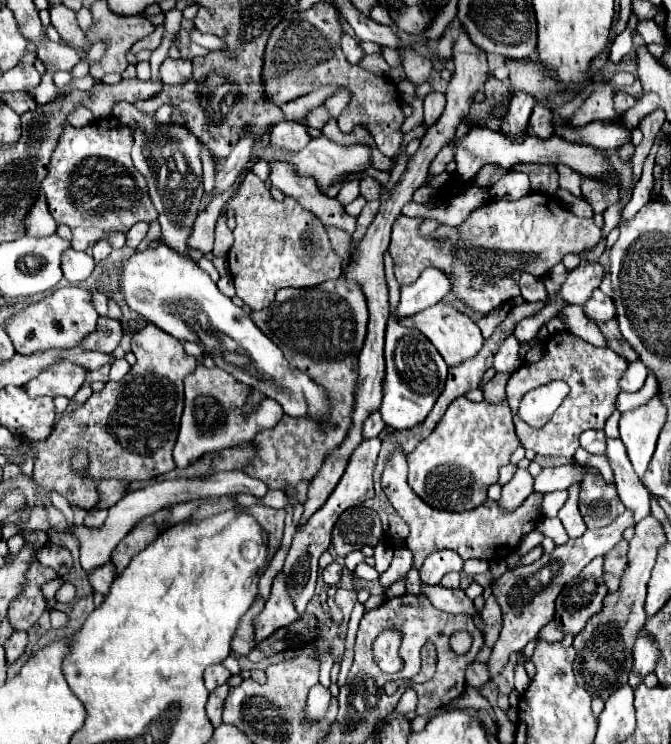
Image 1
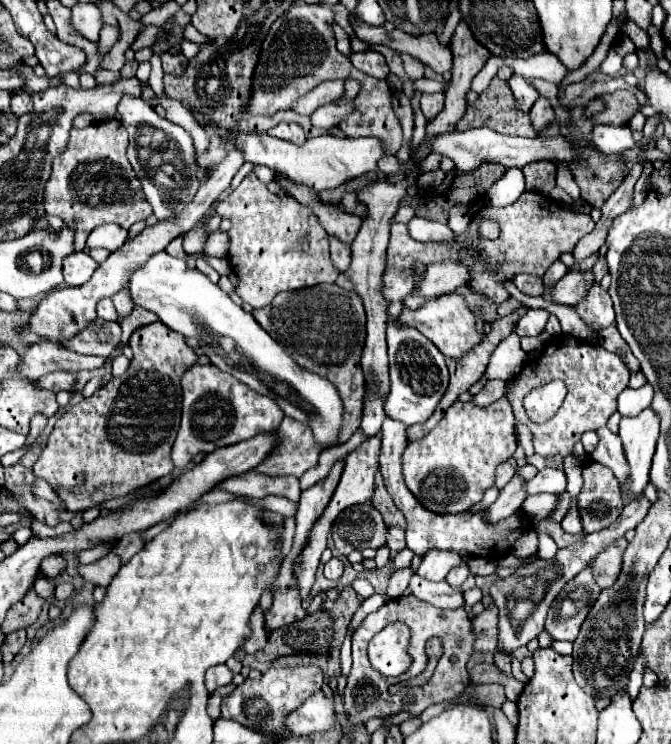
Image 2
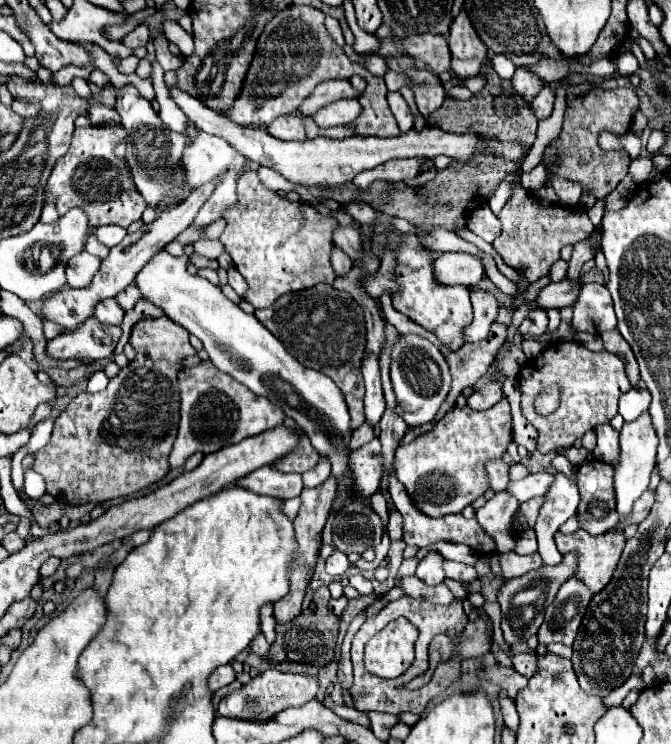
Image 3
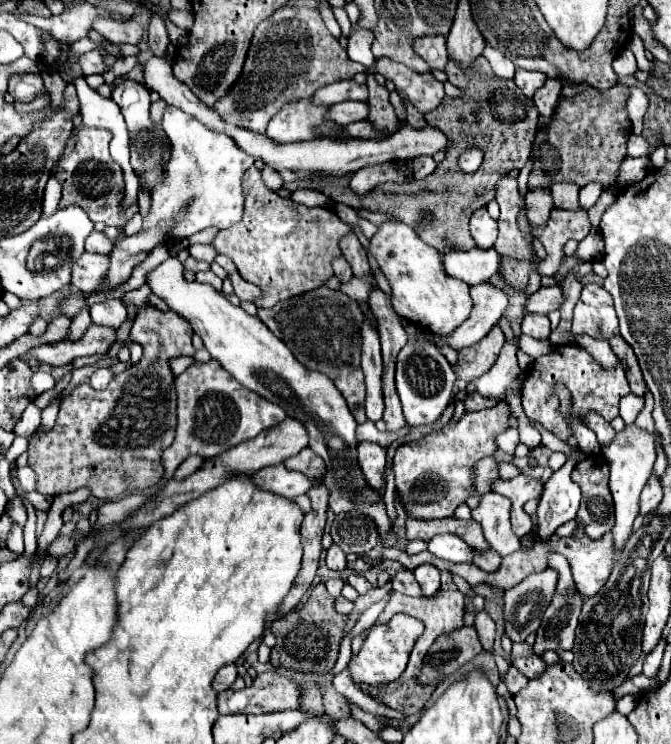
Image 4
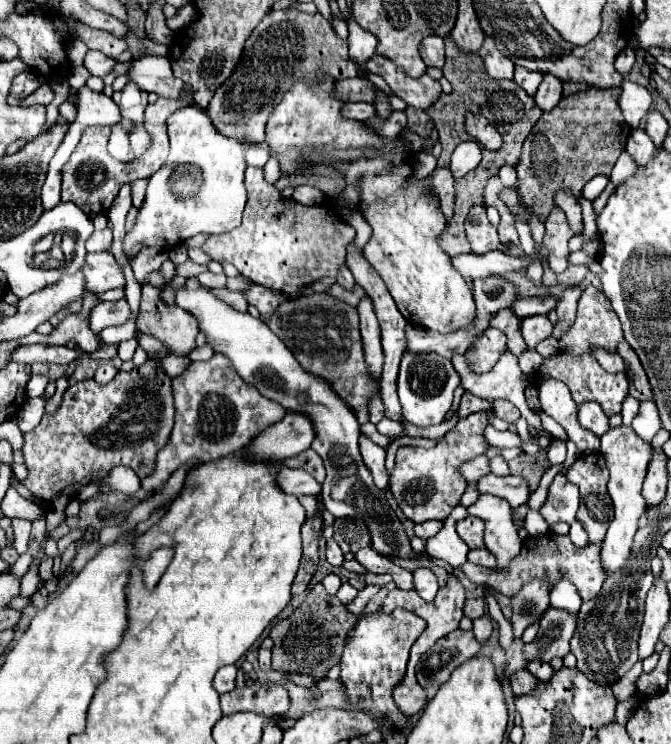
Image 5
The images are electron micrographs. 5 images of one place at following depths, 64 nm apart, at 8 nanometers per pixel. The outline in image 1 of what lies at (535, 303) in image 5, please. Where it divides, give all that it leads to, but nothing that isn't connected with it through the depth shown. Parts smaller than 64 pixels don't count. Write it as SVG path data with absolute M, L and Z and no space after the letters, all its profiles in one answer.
M584 262L568 274L566 282L560 288L560 298L564 298L568 304L584 306L602 280L604 280L602 264Z

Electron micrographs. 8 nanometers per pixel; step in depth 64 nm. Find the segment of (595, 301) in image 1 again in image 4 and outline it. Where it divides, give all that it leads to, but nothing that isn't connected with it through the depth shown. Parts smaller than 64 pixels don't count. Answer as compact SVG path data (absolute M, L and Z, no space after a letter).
M586 284L574 308L572 334L588 334L592 338L608 340L618 334L616 324L618 318L612 308L612 296L598 284Z

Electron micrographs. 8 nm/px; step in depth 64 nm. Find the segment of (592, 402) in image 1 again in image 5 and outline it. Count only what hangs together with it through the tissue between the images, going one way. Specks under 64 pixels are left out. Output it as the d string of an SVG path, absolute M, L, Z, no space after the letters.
M558 352L556 356L552 358L544 358L542 364L540 364L540 370L536 374L536 380L530 388L526 388L526 402L528 402L528 408L532 412L542 412L540 408L540 400L538 400L538 388L540 388L540 382L544 378L556 378L556 380L562 380L568 384L568 388L572 390L572 398L576 404L584 404L584 402L598 402L604 410L606 416L614 416L614 414L620 414L620 408L622 408L622 400L628 396L628 378L624 372L616 372L616 374L610 374L606 372L594 356L570 356L566 352Z

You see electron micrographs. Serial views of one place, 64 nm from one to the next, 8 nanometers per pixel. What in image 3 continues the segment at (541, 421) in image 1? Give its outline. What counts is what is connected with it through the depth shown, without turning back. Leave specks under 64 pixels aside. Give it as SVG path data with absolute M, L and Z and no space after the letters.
M550 386L534 398L534 408L540 416L552 414L560 404L560 386Z

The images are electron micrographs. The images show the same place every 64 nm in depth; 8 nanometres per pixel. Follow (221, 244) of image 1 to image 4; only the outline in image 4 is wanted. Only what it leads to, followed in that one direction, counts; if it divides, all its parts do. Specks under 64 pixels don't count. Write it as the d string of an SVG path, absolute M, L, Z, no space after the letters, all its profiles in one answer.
M192 244L188 250L196 260L206 260L206 262L212 262L218 254L212 244Z

